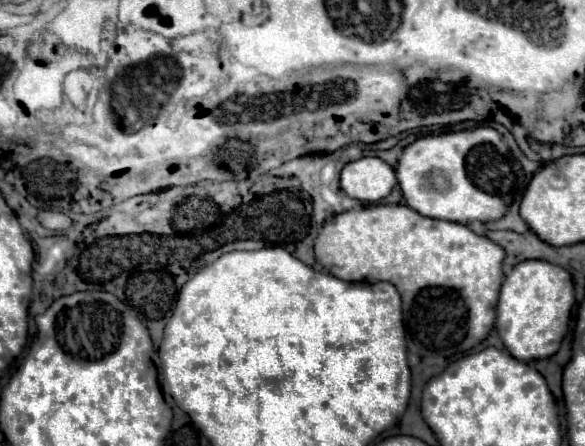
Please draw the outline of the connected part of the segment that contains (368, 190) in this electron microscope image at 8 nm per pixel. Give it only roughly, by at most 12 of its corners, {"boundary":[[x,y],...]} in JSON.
{"boundary":[[380,157],[350,161],[342,191],[376,203],[394,185],[394,169]]}

